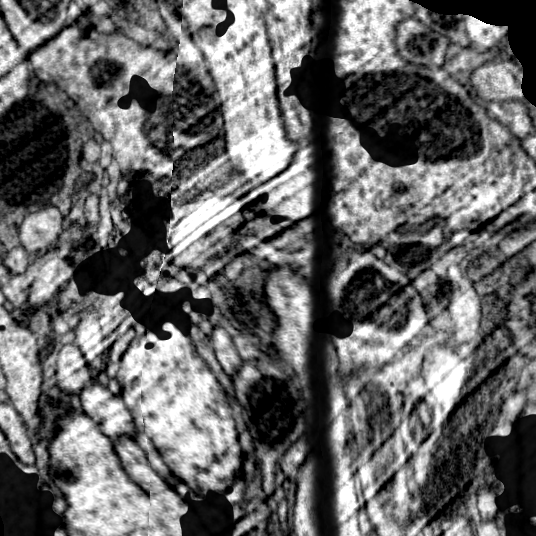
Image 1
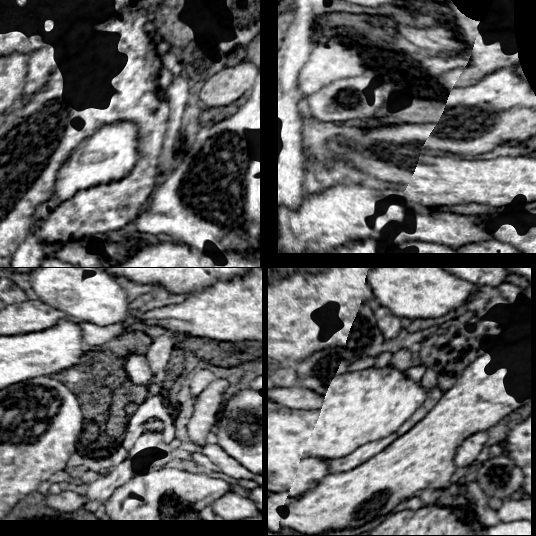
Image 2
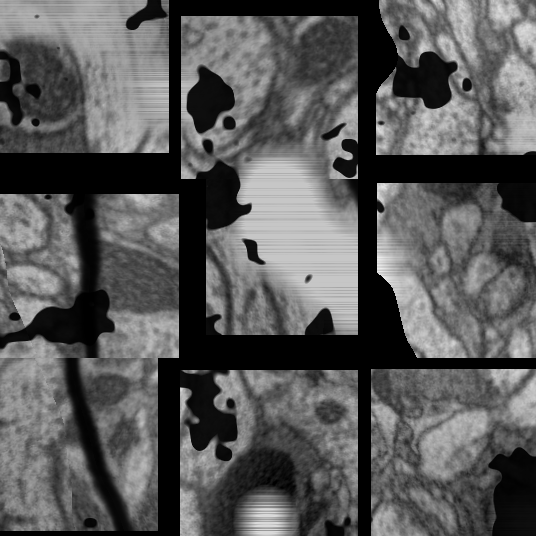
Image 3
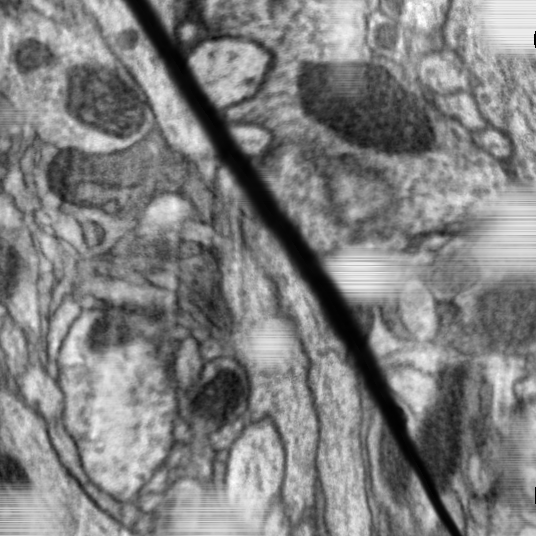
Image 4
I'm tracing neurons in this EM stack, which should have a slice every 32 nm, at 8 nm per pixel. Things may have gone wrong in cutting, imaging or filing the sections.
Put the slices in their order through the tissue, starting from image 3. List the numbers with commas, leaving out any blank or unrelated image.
3, 1, 4, 2

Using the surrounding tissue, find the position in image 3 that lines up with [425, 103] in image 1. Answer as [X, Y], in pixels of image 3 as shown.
[108, 261]

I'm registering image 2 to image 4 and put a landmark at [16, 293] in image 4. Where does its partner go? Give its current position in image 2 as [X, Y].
[195, 493]

